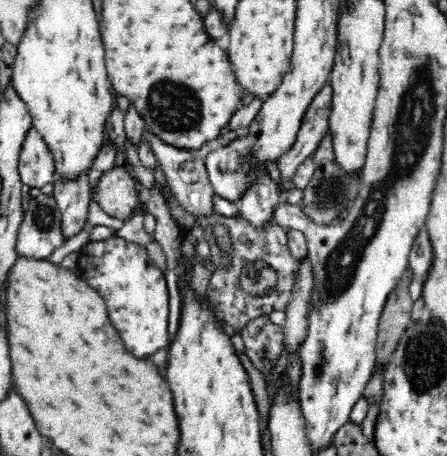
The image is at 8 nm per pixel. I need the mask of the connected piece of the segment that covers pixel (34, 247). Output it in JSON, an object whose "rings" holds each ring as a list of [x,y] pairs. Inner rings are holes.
{"rings":[[[38,194],[34,198],[29,197],[22,202],[23,213],[20,226],[17,230],[16,253],[18,257],[28,259],[48,259],[57,248],[64,244],[60,230],[61,212],[53,195]]]}

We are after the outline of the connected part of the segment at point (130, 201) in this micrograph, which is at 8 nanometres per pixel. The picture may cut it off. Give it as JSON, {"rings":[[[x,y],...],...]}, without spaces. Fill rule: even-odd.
{"rings":[[[121,165],[100,178],[94,190],[94,199],[108,216],[128,220],[140,203],[138,193],[139,186],[133,173]]]}

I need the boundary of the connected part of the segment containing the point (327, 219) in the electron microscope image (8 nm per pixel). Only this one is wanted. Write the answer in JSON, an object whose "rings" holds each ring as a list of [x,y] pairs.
{"rings":[[[334,135],[326,136],[312,154],[314,159],[315,173],[303,188],[303,199],[299,203],[301,211],[314,224],[335,224],[346,214],[346,208],[352,206],[360,194],[360,184],[363,182],[363,167],[348,173],[342,169],[342,165],[336,161],[336,151],[334,146]]]}

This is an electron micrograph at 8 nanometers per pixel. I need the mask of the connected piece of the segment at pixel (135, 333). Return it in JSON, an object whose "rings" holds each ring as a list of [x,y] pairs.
{"rings":[[[112,235],[98,242],[89,241],[78,254],[76,273],[106,301],[108,314],[126,346],[140,358],[168,346],[168,284],[165,275],[150,260],[146,247]]]}

